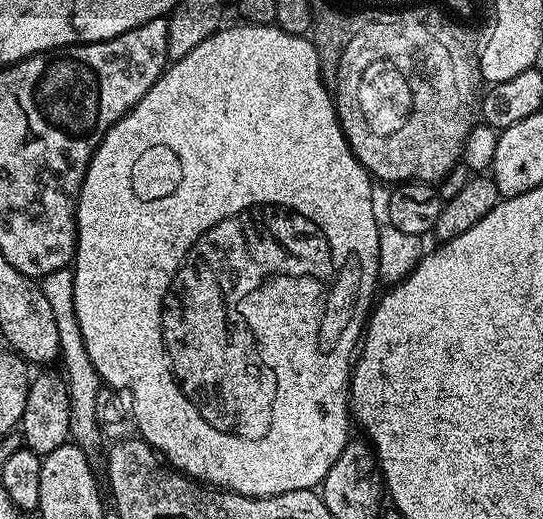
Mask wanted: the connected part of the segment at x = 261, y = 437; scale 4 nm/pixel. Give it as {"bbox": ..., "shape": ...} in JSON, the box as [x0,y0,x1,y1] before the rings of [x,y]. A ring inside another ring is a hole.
{"bbox":[73,21,381,497],"shape":[[[250,21],[240,22],[240,27],[227,27],[228,25],[220,26],[219,30],[213,32],[211,36],[205,41],[201,41],[201,45],[197,45],[197,49],[189,49],[189,53],[185,53],[185,57],[174,60],[164,70],[163,74],[159,76],[158,81],[148,89],[143,97],[135,102],[135,106],[128,110],[126,115],[120,116],[115,123],[110,124],[102,132],[101,138],[96,146],[96,149],[91,154],[91,159],[87,162],[87,171],[83,174],[83,181],[79,185],[79,194],[77,196],[77,206],[75,208],[75,230],[77,238],[75,240],[75,254],[73,256],[73,301],[75,302],[75,316],[77,317],[77,325],[81,329],[81,337],[85,341],[85,349],[89,355],[89,361],[93,363],[100,380],[106,386],[112,389],[122,389],[129,396],[129,406],[131,408],[131,418],[133,420],[133,427],[141,436],[143,442],[148,443],[159,452],[160,456],[170,466],[174,467],[180,473],[186,473],[190,478],[196,481],[202,481],[204,484],[210,485],[215,489],[230,489],[240,495],[249,495],[252,497],[266,497],[268,495],[280,495],[281,493],[289,493],[290,491],[310,491],[318,488],[322,484],[325,473],[329,473],[329,469],[333,469],[333,461],[337,461],[337,457],[341,457],[341,449],[345,449],[349,442],[347,436],[347,419],[349,423],[349,384],[353,374],[353,360],[357,355],[357,348],[361,343],[361,336],[365,330],[365,324],[369,318],[369,312],[373,307],[373,300],[376,298],[377,290],[375,291],[375,282],[380,282],[381,276],[379,274],[379,229],[380,224],[375,223],[375,199],[371,196],[371,183],[373,184],[372,176],[359,164],[359,156],[353,154],[351,146],[347,144],[347,139],[343,136],[343,127],[339,124],[339,116],[335,109],[332,92],[326,83],[323,82],[322,73],[319,71],[318,53],[310,38],[301,35],[290,35],[289,32],[281,30],[279,27],[271,23],[257,23]],[[232,107],[232,114],[227,119],[227,110]],[[239,115],[241,117],[257,117],[251,123],[257,123],[259,117],[269,117],[273,123],[279,123],[279,131],[273,133],[273,147],[271,147],[271,169],[269,171],[269,181],[281,181],[281,167],[289,165],[289,173],[285,175],[287,183],[253,183],[257,187],[257,191],[261,189],[259,195],[255,195],[255,201],[245,207],[235,211],[237,207],[233,205],[229,209],[229,205],[221,203],[221,193],[225,195],[225,189],[229,189],[225,183],[239,183],[239,171],[235,171],[235,167],[239,165],[239,153],[235,153],[235,143],[239,141],[239,133],[227,133],[227,123],[229,127],[239,129]],[[281,149],[285,149],[287,157],[285,161],[281,161]]]}

